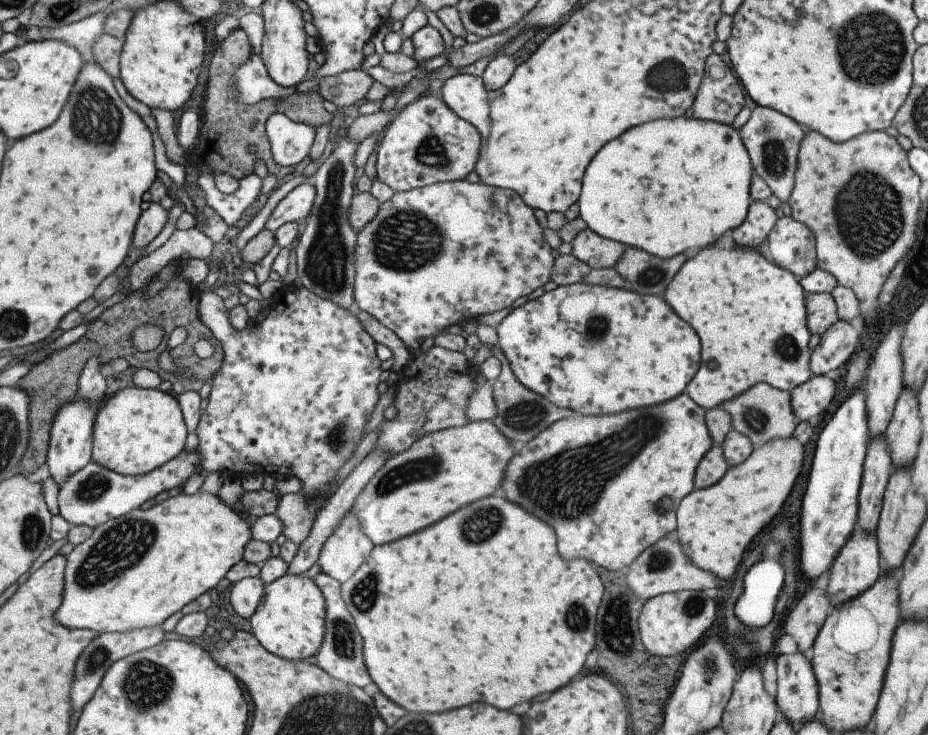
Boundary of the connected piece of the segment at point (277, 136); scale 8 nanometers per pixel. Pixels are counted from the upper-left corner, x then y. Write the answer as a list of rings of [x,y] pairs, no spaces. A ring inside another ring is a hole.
[[[273,113],[264,124],[272,162],[279,167],[301,167],[309,156],[316,128]]]

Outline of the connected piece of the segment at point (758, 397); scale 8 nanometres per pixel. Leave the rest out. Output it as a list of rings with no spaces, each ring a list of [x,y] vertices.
[[[765,383],[754,384],[717,407],[723,407],[730,416],[732,428],[743,433],[749,439],[753,449],[771,439],[790,437],[797,423],[790,405],[790,393]]]

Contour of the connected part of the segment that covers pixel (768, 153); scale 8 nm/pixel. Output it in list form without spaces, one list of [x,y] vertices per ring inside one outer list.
[[[755,105],[750,116],[738,133],[748,152],[753,174],[759,176],[780,202],[787,202],[794,185],[796,154],[805,129],[788,116],[772,108]]]

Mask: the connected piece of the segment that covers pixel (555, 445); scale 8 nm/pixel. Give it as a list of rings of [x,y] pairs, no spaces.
[[[683,392],[659,404],[631,409],[627,412],[611,414],[611,416],[581,416],[575,414],[575,416],[566,419],[559,419],[515,452],[510,462],[507,463],[506,472],[500,486],[507,500],[519,504],[523,510],[531,512],[533,516],[539,516],[543,522],[549,524],[555,530],[557,552],[561,554],[563,560],[585,558],[587,562],[595,562],[596,566],[617,573],[624,571],[639,556],[642,550],[645,550],[660,538],[669,536],[676,529],[676,508],[679,501],[694,490],[694,472],[697,463],[712,445],[713,442],[704,423],[704,409],[695,404]]]

